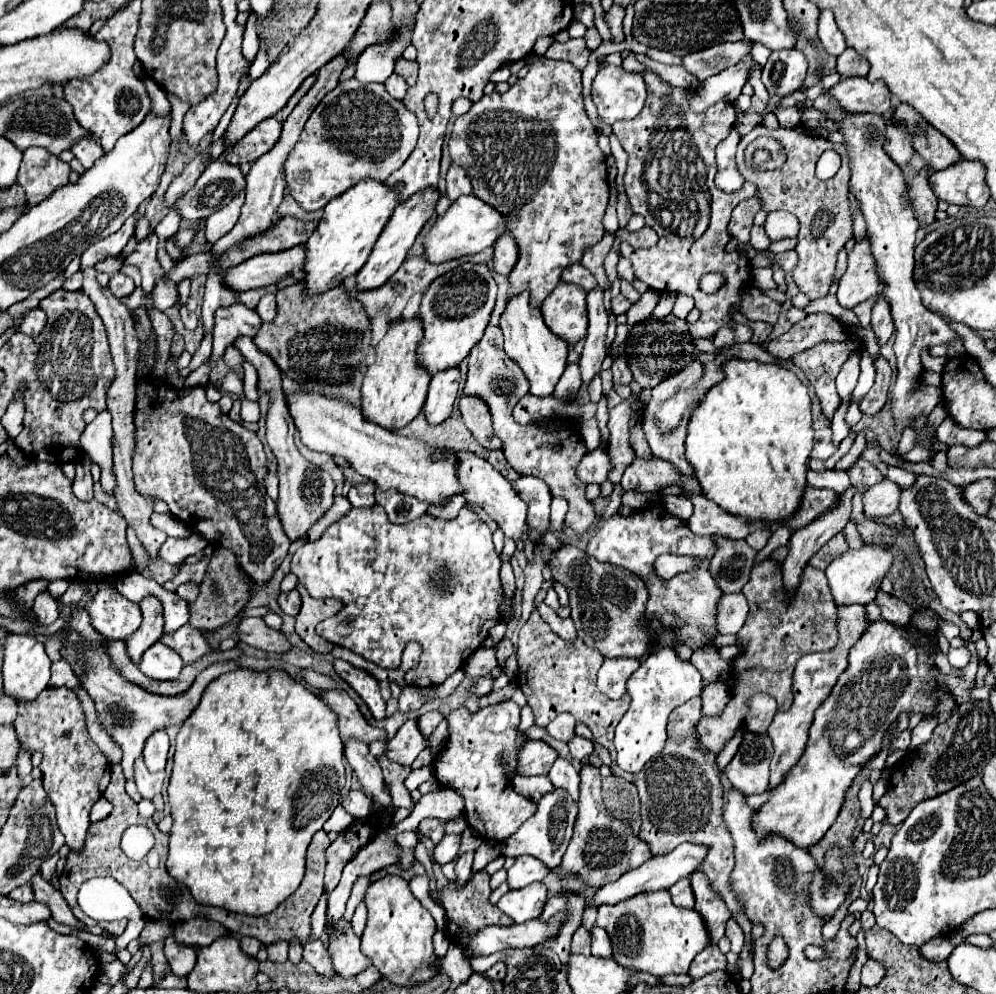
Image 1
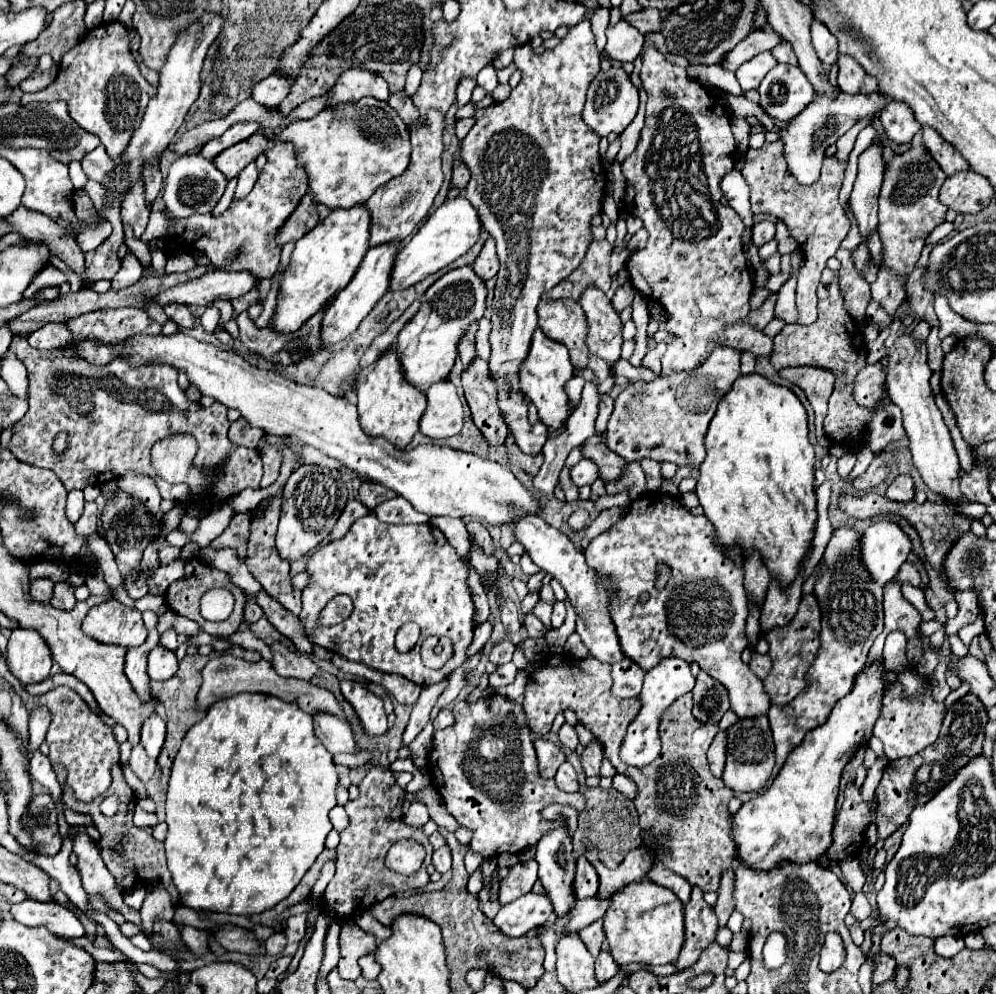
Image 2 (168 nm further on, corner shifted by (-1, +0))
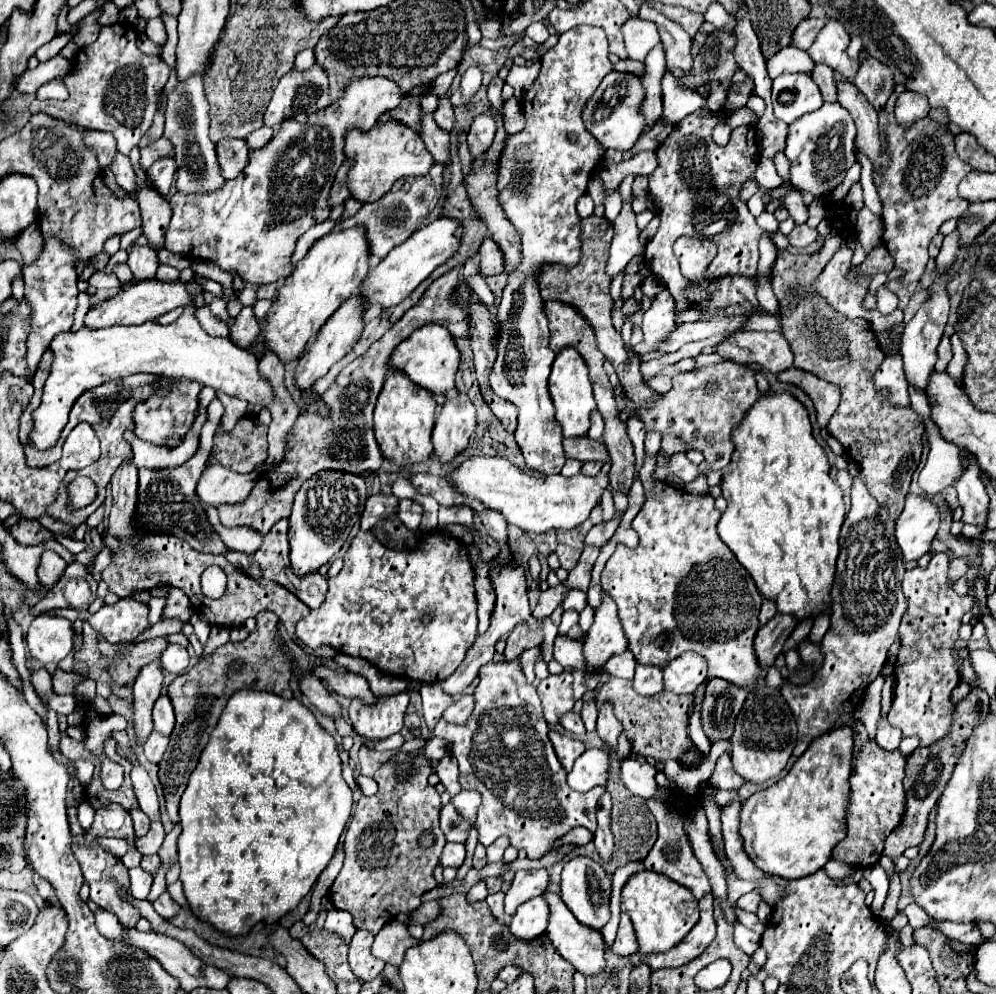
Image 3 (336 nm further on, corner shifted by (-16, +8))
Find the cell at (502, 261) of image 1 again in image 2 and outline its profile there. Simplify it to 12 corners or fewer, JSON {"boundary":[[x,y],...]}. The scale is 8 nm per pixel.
{"boundary":[[489,238],[473,264],[489,280],[499,272],[499,258]]}

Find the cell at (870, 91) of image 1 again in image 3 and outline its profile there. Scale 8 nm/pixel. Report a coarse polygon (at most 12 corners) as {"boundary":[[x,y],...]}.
{"boundary":[[838,102],[790,124],[790,182],[822,198],[846,176],[856,126]]}

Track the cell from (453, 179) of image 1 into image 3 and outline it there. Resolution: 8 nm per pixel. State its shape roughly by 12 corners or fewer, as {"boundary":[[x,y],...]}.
{"boundary":[[488,112],[472,120],[468,146],[474,158],[490,148],[496,120]]}

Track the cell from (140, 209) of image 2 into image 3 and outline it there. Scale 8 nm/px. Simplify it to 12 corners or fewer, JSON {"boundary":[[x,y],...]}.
{"boundary":[[158,158],[146,172],[156,190],[166,196],[176,162]]}

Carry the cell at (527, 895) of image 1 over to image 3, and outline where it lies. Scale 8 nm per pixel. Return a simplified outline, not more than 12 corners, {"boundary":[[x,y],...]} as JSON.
{"boundary":[[542,896],[524,902],[510,924],[520,940],[534,940],[548,926]]}

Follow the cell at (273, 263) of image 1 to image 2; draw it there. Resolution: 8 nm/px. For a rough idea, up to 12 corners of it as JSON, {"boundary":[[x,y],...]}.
{"boundary":[[217,270],[159,294],[169,302],[207,306],[257,286],[249,272]]}

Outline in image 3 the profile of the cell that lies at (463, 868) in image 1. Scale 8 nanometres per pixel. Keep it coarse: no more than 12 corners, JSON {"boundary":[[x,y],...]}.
{"boundary":[[500,836],[488,846],[488,862],[500,862],[510,846],[508,838]]}

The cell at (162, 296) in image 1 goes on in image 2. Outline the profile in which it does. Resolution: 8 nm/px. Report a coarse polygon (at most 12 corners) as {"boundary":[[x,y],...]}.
{"boundary":[[177,304],[165,306],[167,314],[175,324],[183,328],[193,326],[193,314],[187,306]]}

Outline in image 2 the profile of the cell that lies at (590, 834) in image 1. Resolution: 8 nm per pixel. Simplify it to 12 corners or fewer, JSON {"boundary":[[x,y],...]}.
{"boundary":[[599,742],[585,748],[581,766],[585,776],[599,776],[603,748]]}

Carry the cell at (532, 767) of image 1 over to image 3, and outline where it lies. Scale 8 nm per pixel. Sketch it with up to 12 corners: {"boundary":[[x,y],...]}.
{"boundary":[[550,730],[554,752],[566,772],[584,754],[584,742]]}

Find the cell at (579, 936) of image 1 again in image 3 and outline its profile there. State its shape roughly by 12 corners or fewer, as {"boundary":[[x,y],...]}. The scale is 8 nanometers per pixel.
{"boundary":[[628,914],[620,916],[612,952],[630,956],[638,952],[636,934]]}

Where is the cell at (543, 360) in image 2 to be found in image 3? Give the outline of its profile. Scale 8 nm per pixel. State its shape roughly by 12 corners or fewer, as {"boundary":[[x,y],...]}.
{"boundary":[[564,348],[550,394],[564,436],[586,436],[596,410],[588,368]]}

